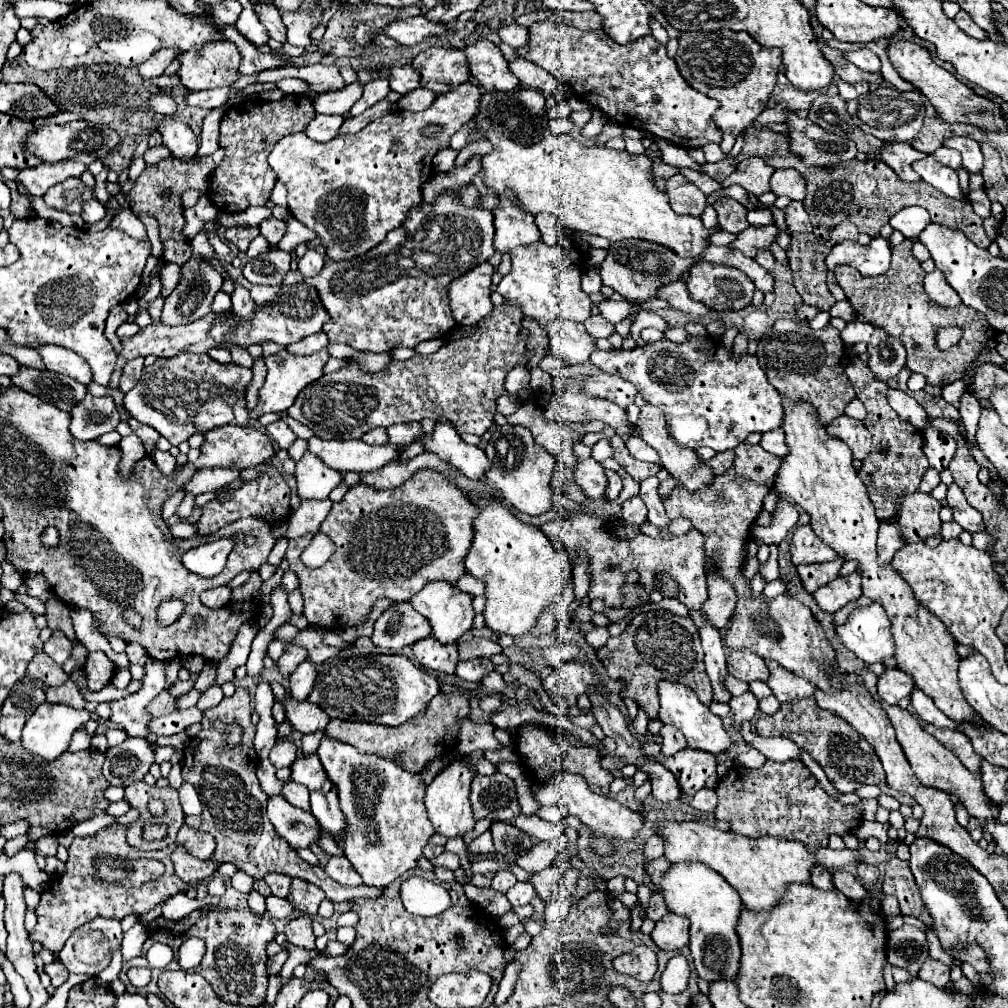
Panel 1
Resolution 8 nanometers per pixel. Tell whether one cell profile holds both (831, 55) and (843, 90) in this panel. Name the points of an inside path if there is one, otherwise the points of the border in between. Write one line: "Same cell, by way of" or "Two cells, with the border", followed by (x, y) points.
Two cells, with the border (836, 80), (843, 80), (848, 84), (857, 84), (864, 81), (865, 83), (869, 83), (870, 86)

